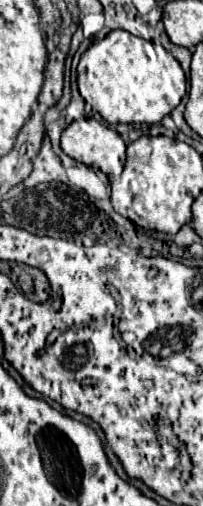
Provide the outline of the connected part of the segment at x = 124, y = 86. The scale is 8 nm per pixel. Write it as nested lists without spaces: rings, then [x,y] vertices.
[[[110,31],[102,41],[94,43],[92,47],[88,47],[88,49],[84,51],[84,55],[80,57],[80,63],[78,63],[78,71],[76,71],[76,73],[78,73],[78,89],[80,89],[80,95],[84,97],[87,115],[98,113],[102,115],[102,119],[104,119],[106,123],[110,123],[110,125],[118,125],[118,123],[158,123],[158,121],[162,121],[162,117],[170,115],[170,111],[180,103],[180,99],[182,99],[184,93],[186,93],[186,75],[184,75],[180,63],[174,59],[174,55],[168,53],[159,40],[158,43],[155,40],[156,39],[153,38],[153,32],[152,38],[146,40],[140,39],[140,37],[136,37],[136,35],[128,33],[128,31]]]

